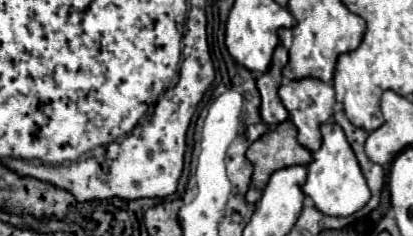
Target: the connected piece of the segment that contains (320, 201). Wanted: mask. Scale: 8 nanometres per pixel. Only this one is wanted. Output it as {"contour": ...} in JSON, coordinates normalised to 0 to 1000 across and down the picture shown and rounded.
{"contour":[[[816,521],[777,530],[782,614],[758,648],[758,682],[743,699],[743,767],[734,784],[734,818],[758,843],[763,877],[801,919],[845,919],[864,903],[898,835],[874,708],[860,674],[855,631],[845,623],[831,547]]]}

